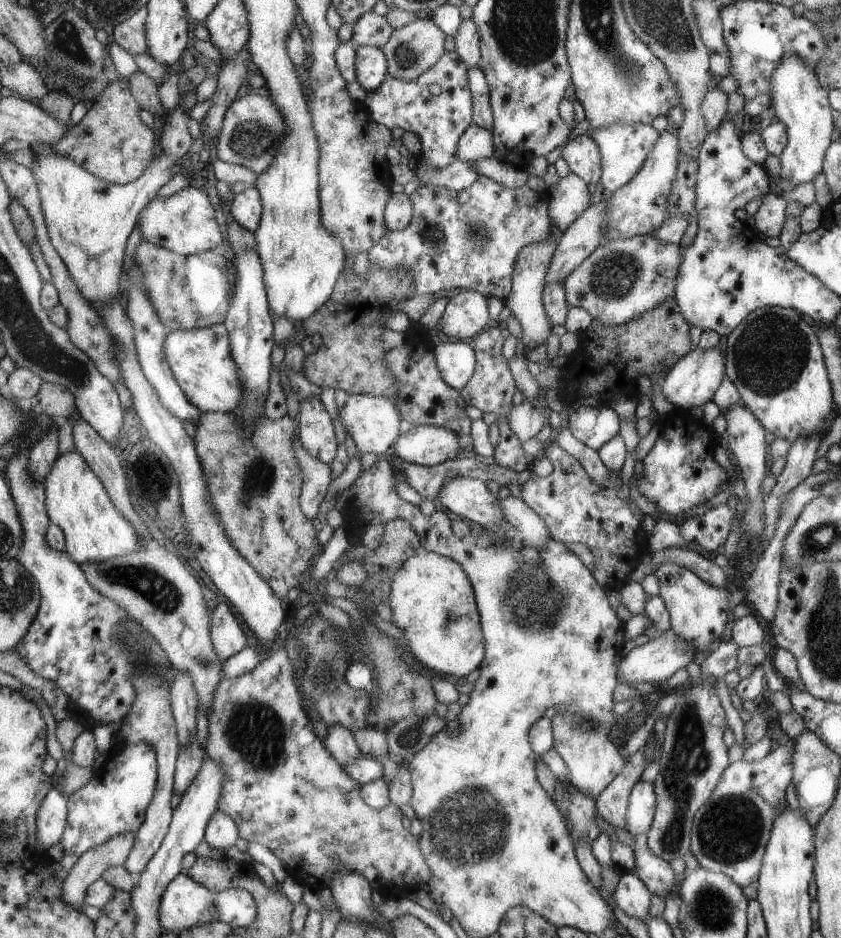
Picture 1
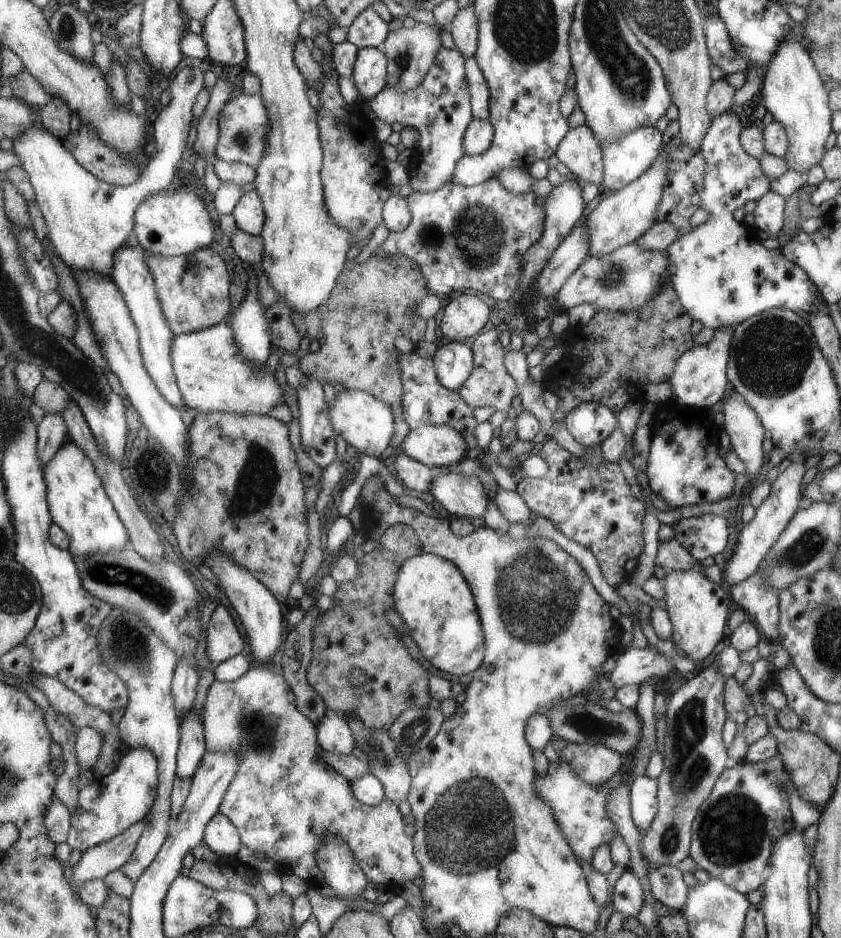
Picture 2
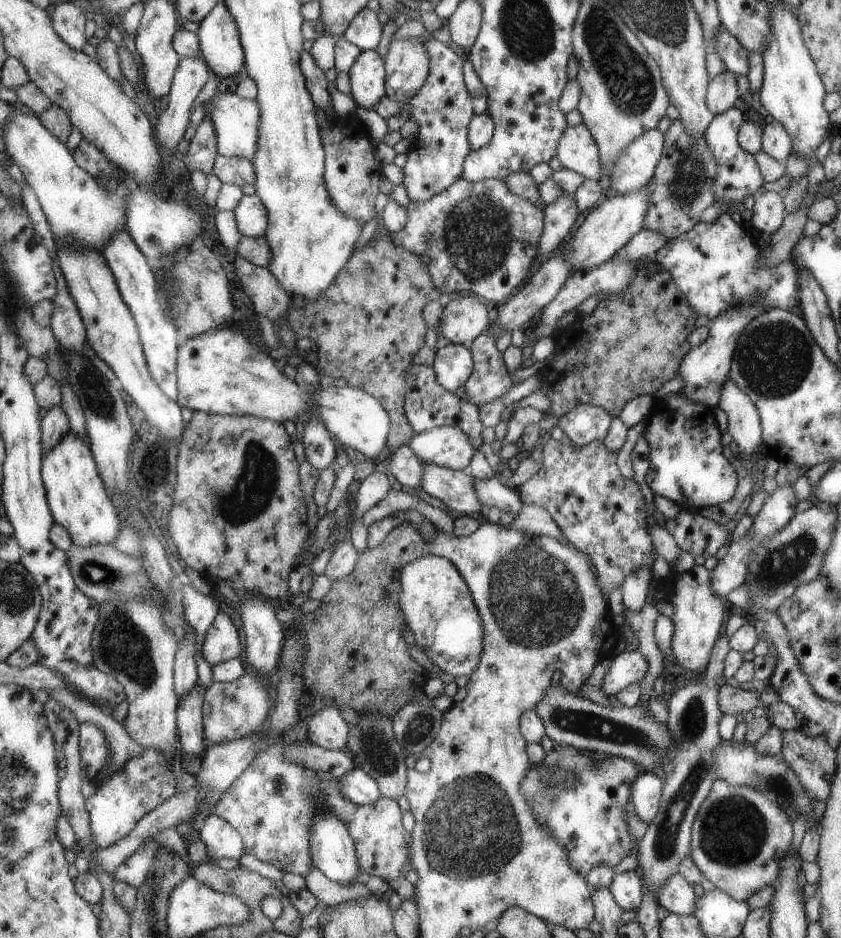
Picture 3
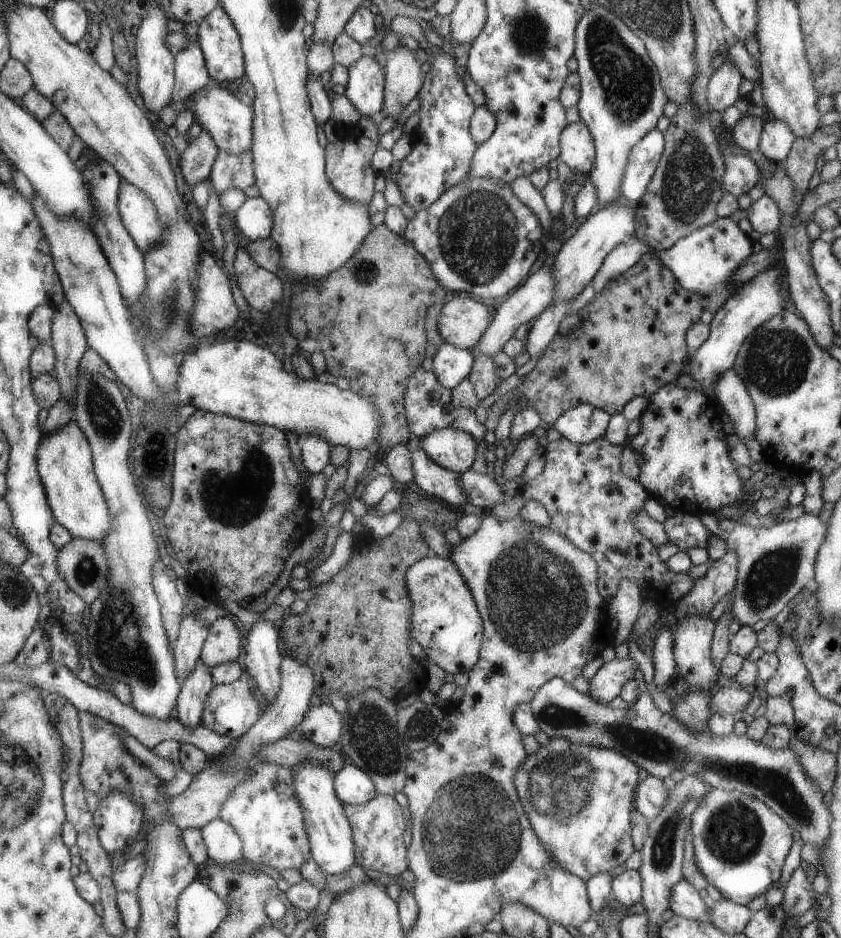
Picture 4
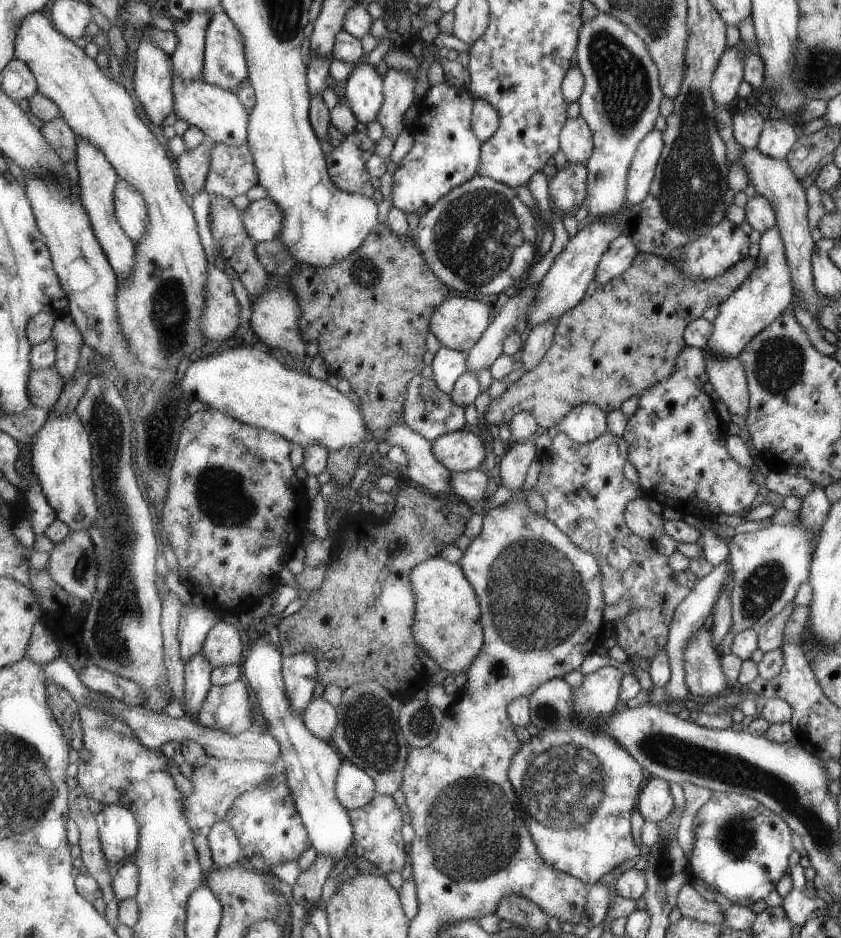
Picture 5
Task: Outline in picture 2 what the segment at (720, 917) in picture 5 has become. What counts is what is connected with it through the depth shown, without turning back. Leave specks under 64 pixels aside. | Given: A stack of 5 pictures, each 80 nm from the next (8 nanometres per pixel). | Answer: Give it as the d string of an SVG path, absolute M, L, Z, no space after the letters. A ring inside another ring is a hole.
M646 862L650 891L661 904L674 911L683 910L688 896L688 885L677 867L655 867Z

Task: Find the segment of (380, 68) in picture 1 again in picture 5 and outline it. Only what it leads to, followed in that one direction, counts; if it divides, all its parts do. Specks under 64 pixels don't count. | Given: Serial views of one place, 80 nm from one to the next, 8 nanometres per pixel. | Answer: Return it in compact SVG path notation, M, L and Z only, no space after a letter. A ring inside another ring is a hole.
M359 63L348 78L346 98L358 122L366 125L378 120L384 105L384 78L373 65Z

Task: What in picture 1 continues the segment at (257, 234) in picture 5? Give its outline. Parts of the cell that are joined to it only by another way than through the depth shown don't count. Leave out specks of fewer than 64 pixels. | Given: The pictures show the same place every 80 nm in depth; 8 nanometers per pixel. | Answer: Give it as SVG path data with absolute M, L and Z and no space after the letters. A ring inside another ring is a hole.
M249 186L235 197L230 215L247 230L256 232L264 215L262 196L257 186Z

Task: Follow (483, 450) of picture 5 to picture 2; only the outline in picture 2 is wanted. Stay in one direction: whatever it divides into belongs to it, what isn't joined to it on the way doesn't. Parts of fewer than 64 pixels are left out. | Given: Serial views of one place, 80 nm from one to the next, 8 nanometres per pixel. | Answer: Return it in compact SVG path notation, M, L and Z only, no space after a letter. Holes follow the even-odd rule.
M423 425L412 429L401 450L430 467L450 467L464 460L469 450L461 431L447 425Z

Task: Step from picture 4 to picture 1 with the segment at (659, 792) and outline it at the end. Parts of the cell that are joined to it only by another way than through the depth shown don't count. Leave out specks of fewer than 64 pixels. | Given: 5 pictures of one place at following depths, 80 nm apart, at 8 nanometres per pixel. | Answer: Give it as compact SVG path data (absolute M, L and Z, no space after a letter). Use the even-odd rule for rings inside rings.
M639 779L631 787L628 796L624 828L629 834L635 836L647 832L654 815L655 805L654 784Z

